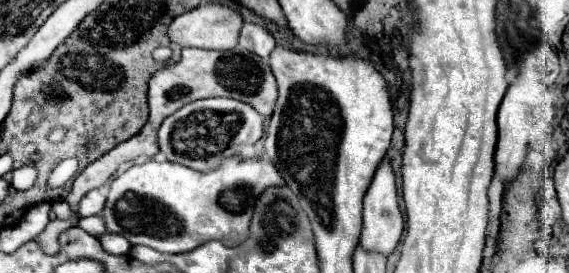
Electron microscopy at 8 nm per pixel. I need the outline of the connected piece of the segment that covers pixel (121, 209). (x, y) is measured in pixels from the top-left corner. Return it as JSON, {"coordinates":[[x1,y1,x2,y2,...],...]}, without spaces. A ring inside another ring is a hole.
{"coordinates":[[261,157,235,159,235,161,227,159,221,167,209,173,199,173,179,163,169,163,169,161,157,163,151,159,143,165,129,167,123,175,119,175,111,183,111,193,107,197,101,217,109,233,123,235,131,245,147,245,163,253,191,251,211,239,217,239,227,247,235,247,243,243,249,235,249,221,251,221,255,197,267,185,281,185,281,183,283,179,279,177,279,171,271,165,271,161]]}

